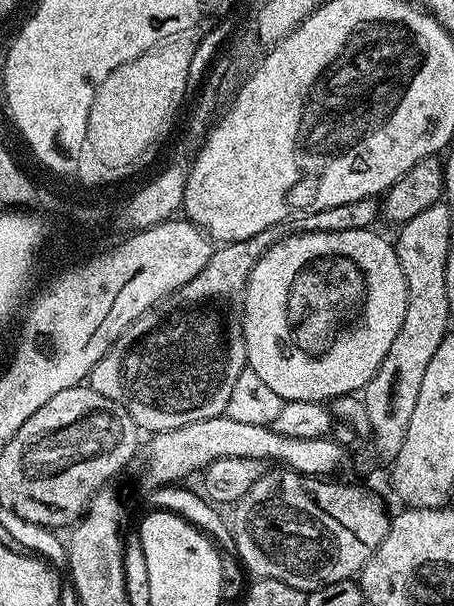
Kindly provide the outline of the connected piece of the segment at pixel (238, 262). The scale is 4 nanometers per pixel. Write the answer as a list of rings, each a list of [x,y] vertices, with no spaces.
[[[377,198],[355,200],[351,204],[339,204],[326,210],[307,210],[284,222],[277,222],[271,228],[251,236],[247,240],[226,242],[214,249],[207,268],[195,276],[176,294],[169,294],[152,306],[143,316],[139,316],[113,342],[113,347],[95,364],[89,373],[87,385],[101,396],[107,396],[123,408],[142,430],[156,432],[183,428],[183,424],[195,424],[195,420],[207,420],[224,414],[227,400],[235,389],[239,372],[247,368],[247,340],[245,339],[245,285],[251,276],[251,268],[273,247],[274,242],[289,234],[310,234],[311,232],[347,232],[348,230],[368,230],[379,218]]]

